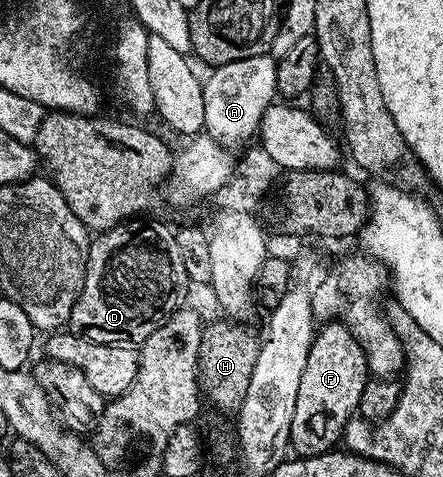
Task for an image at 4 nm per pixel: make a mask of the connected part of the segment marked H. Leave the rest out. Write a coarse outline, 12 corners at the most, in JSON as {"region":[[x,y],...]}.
{"region":[[204,324],[199,392],[238,414],[260,338],[246,324]]}

